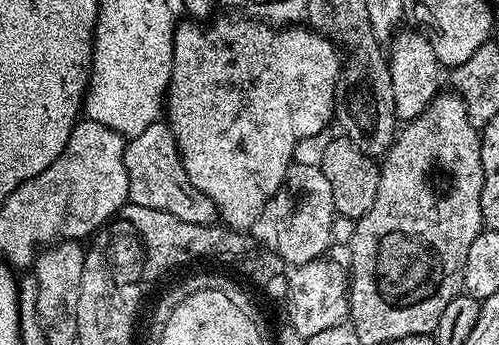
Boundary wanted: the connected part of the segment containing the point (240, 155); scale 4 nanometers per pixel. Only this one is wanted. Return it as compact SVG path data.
M213 16L207 23L184 19L176 26L166 123L172 128L192 186L216 204L227 228L248 231L259 219L264 204L281 192L301 138L321 136L328 120L333 120L342 53L311 27L277 27L260 19L220 16Z

